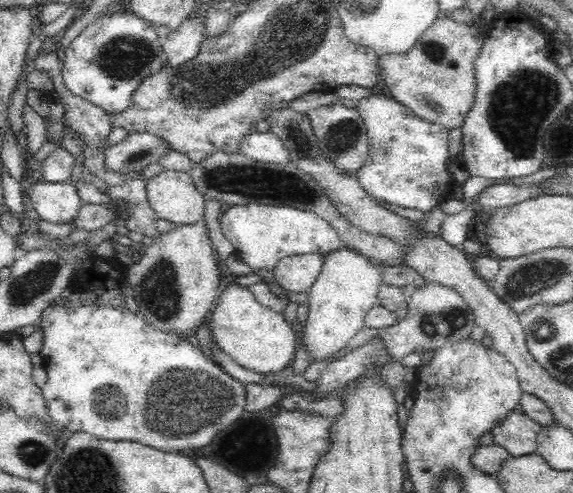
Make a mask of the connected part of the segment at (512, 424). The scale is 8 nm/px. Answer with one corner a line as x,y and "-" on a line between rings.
514,410
489,433
493,437
492,444
505,448
510,458
517,458
536,453
537,435
542,429
525,413

